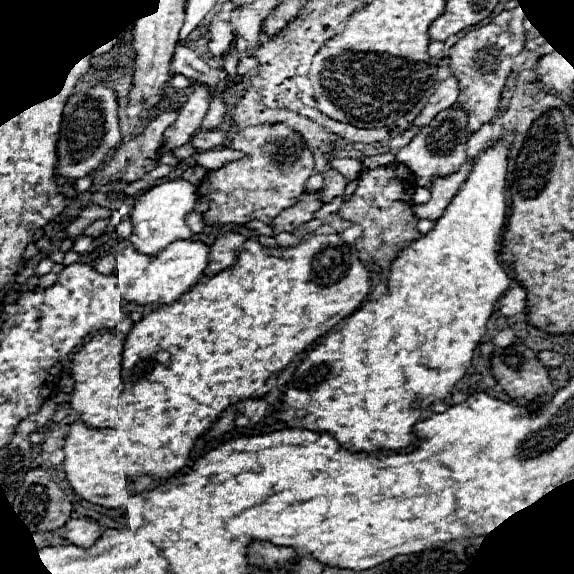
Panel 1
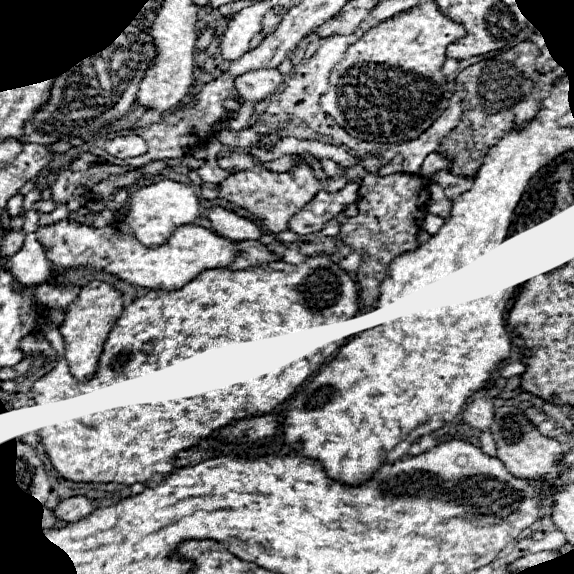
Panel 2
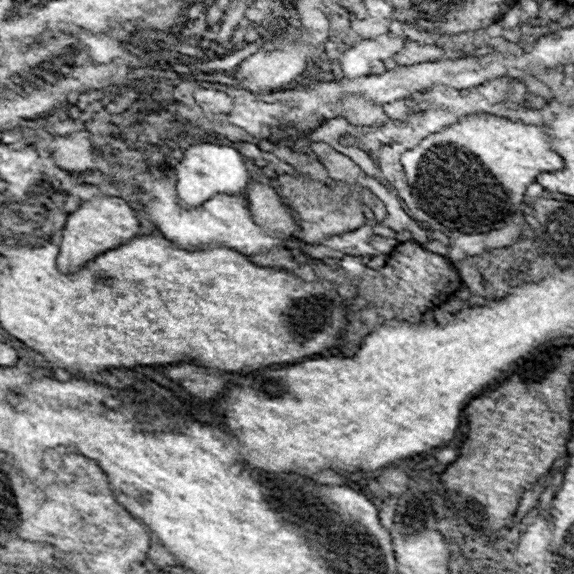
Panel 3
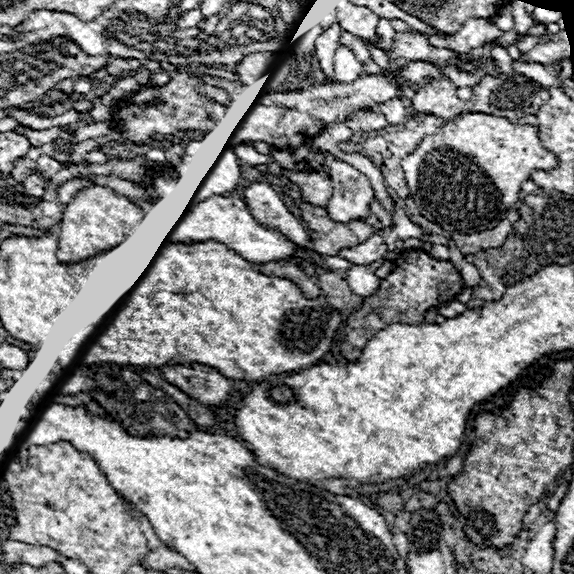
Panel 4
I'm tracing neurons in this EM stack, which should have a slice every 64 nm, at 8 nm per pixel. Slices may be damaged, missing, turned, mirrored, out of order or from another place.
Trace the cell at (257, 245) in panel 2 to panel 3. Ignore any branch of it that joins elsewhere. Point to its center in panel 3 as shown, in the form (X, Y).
(280, 257)

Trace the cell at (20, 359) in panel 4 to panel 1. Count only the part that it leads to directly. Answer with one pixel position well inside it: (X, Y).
(78, 531)

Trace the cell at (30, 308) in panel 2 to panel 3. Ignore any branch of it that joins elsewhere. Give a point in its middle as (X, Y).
(20, 167)

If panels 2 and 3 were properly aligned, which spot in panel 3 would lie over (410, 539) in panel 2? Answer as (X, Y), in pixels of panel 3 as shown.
(274, 552)

